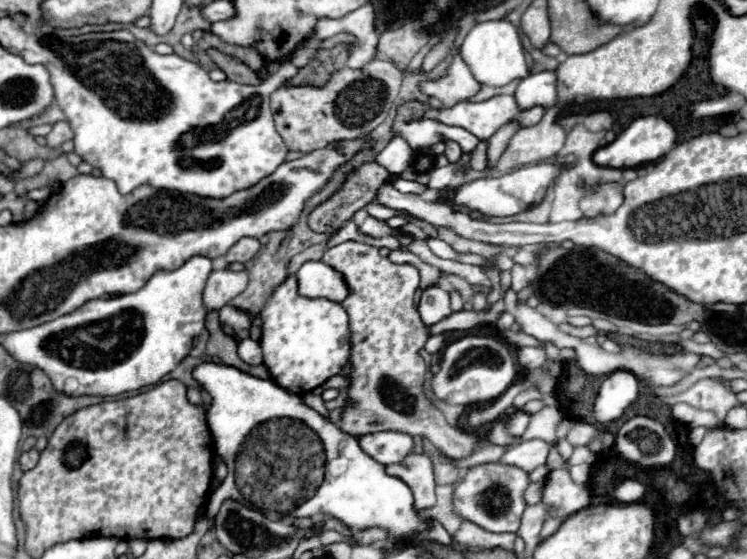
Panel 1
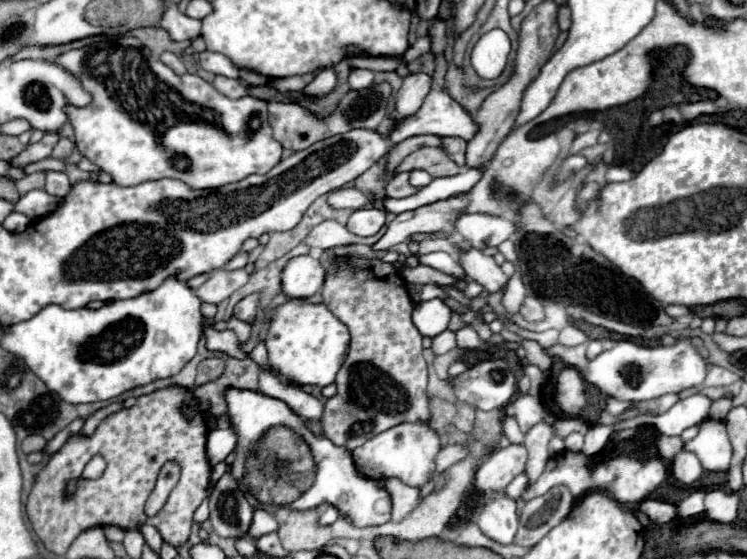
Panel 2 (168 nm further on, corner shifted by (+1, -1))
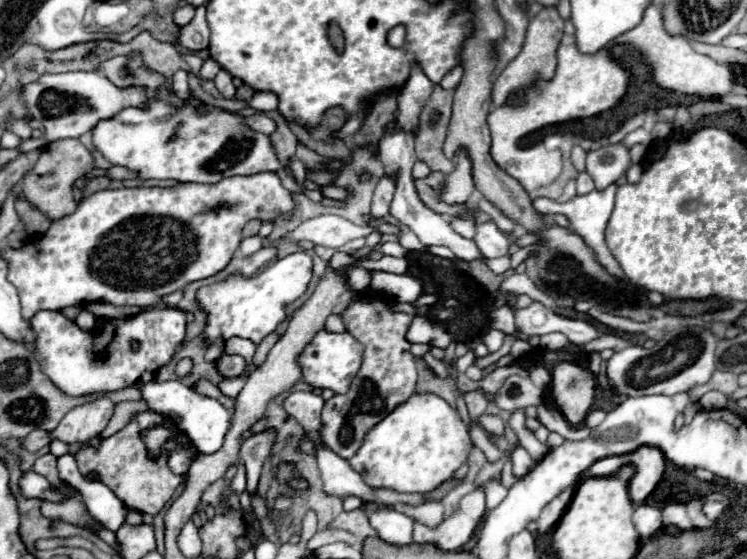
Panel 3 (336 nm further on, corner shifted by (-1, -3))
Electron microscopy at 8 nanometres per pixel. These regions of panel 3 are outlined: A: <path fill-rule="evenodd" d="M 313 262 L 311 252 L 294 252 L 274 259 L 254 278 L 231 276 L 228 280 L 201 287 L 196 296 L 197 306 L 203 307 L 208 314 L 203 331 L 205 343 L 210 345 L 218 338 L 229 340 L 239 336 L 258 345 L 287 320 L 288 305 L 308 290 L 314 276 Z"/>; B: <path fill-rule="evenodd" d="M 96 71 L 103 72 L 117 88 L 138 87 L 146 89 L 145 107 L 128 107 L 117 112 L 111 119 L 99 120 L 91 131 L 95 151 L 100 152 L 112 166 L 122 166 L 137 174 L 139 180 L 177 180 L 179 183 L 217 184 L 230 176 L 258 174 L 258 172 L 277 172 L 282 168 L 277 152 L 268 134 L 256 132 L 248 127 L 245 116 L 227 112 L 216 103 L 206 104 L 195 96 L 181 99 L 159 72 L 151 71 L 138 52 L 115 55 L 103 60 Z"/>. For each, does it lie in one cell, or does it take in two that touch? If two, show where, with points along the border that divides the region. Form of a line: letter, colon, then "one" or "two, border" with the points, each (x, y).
A: one
B: one

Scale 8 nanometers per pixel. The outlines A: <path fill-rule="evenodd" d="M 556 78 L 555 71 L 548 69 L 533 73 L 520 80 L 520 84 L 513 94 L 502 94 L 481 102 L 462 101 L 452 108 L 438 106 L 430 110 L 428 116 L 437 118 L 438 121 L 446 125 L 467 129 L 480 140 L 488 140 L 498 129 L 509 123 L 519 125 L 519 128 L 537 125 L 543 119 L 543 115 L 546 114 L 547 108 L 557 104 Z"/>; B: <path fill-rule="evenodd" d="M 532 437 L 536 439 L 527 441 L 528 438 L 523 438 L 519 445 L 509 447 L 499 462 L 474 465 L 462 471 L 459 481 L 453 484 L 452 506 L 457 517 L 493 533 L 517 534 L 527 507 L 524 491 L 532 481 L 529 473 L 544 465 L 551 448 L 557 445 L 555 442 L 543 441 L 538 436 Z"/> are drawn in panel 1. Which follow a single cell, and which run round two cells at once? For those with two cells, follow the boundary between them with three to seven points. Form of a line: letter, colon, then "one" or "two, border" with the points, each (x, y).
A: two, border (513, 93), (515, 102), (522, 109), (536, 104), (546, 108)
B: two, border (499, 462), (514, 464), (528, 473)

